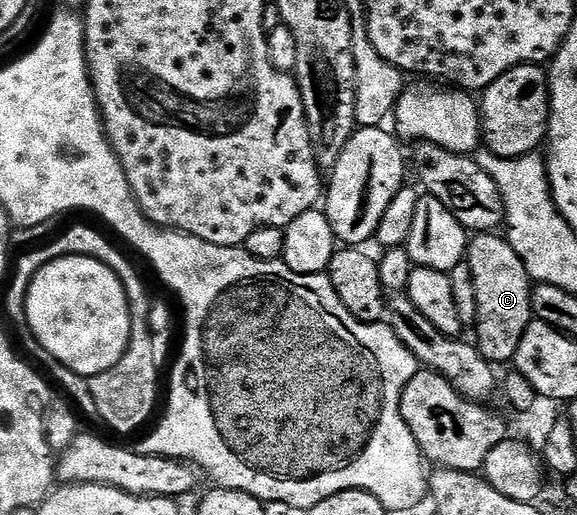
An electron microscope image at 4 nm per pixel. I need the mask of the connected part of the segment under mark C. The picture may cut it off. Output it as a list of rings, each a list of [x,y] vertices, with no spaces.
[[[482,232],[473,235],[468,241],[468,255],[466,257],[470,272],[473,274],[474,289],[477,294],[478,314],[474,331],[474,343],[479,352],[488,363],[500,366],[500,363],[513,361],[515,352],[521,342],[521,338],[528,325],[533,321],[532,315],[532,290],[534,282],[526,274],[526,266],[518,254],[508,245],[507,239],[503,235],[491,232]]]

